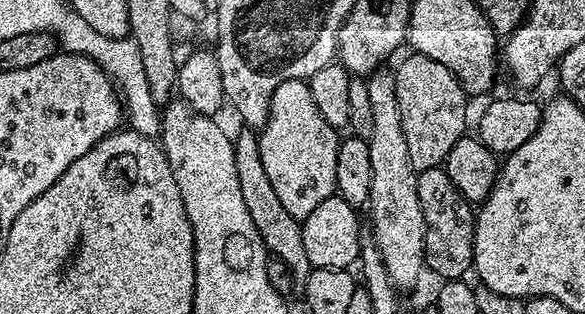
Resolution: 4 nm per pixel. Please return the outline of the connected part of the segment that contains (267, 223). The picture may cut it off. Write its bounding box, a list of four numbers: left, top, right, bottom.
[234,129,312,289]

